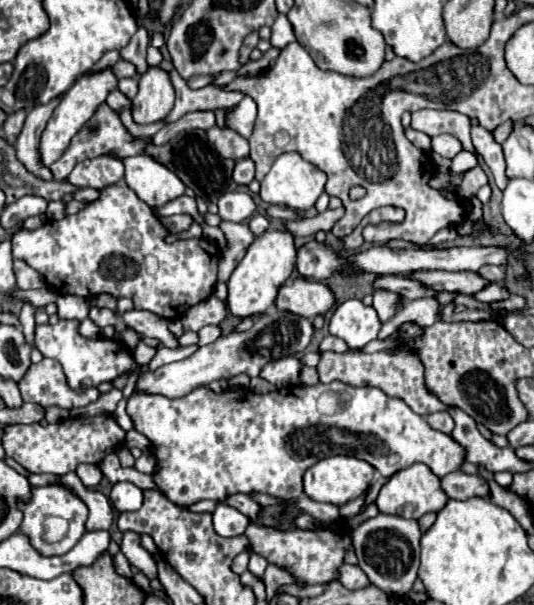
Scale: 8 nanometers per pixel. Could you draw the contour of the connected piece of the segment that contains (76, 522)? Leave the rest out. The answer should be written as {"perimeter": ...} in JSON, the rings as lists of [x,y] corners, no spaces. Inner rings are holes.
{"perimeter":[[[49,484],[49,486],[31,486],[31,498],[29,502],[23,502],[23,500],[17,500],[17,506],[19,510],[23,512],[23,522],[19,526],[19,532],[27,534],[29,542],[33,548],[37,548],[37,552],[41,556],[57,556],[57,554],[65,554],[73,548],[73,544],[79,542],[79,538],[85,534],[85,520],[87,520],[87,506],[85,502],[73,494],[69,488],[65,488],[63,484]],[[45,516],[61,516],[65,520],[69,520],[69,532],[67,536],[57,542],[57,544],[45,544],[41,540],[41,522]]]}

